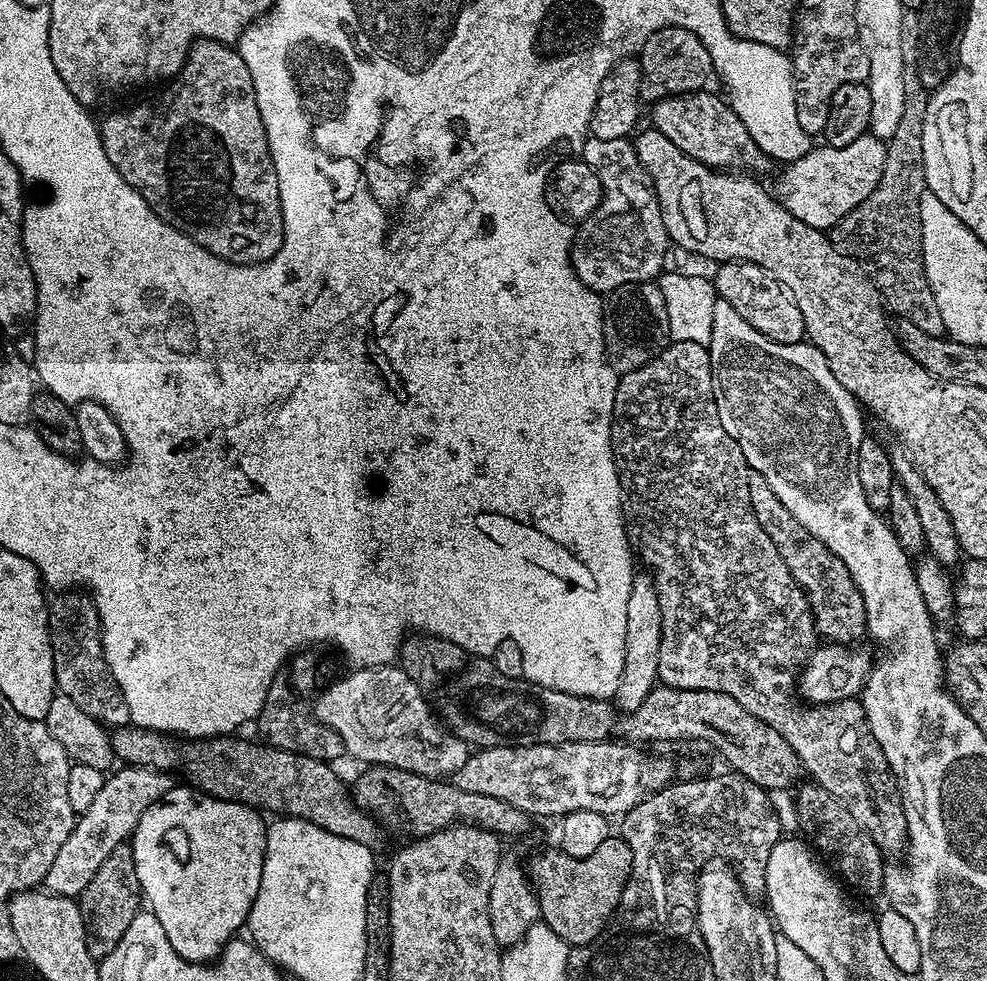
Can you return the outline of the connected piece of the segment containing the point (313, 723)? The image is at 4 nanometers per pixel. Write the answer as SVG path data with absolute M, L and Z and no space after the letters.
M304 654L297 655L291 664L293 670L296 671L292 680L290 677L284 676L285 674L275 676L268 688L270 702L265 703L264 707L260 709L258 725L260 724L261 734L265 736L263 739L273 748L285 748L291 752L298 752L301 756L313 756L319 760L336 762L339 756L345 755L342 738L338 738L338 734L334 734L334 730L330 730L325 724L321 724L319 720L315 719L311 711L296 712L295 706L288 701L292 696L292 688L300 696L310 695L309 697L311 697L313 695L311 680L316 664L312 660L307 660Z

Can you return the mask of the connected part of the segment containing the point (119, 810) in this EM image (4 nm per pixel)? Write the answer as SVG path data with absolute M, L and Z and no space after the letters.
M137 764L118 768L105 779L94 803L77 815L70 838L62 842L62 850L58 850L50 870L44 875L43 887L55 896L79 897L80 893L86 890L86 886L90 886L90 878L98 874L98 866L102 866L102 862L106 862L106 858L114 854L119 844L125 843L131 837L142 814L146 814L146 810L150 810L150 806L154 806L154 802L161 800L174 786L172 772Z

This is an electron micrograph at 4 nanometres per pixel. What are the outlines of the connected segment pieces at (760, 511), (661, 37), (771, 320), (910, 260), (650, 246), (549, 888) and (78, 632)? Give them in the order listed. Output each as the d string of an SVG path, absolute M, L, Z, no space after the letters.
M749 471L748 489L750 490L750 502L756 515L756 520L770 534L770 542L778 546L778 554L786 562L794 582L808 596L808 601L812 607L812 616L816 620L816 631L825 641L833 644L855 645L856 640L861 635L865 635L868 623L866 622L866 608L864 599L842 558L838 558L832 551L810 534L782 502L778 502L778 494L770 490L770 482L761 472Z
M685 28L658 30L644 47L639 49L640 98L644 102L665 100L667 96L680 96L683 92L699 92L708 76L713 75L712 59L702 42Z
M749 260L724 262L717 268L720 268L714 275L717 297L730 302L730 306L734 306L734 310L738 310L738 314L742 314L742 318L754 326L754 330L779 344L798 344L805 339L802 310L798 310L787 288L779 284L772 273L751 264Z
M912 66L905 67L904 81L906 82L906 106L902 109L898 130L894 130L894 134L886 141L886 166L882 166L882 178L878 178L878 186L874 186L866 202L854 206L854 210L850 210L846 218L838 221L834 229L834 240L837 245L842 246L843 251L850 256L855 256L867 268L868 277L875 282L883 303L891 311L893 308L899 319L914 322L914 326L918 326L918 330L926 330L926 334L944 336L942 313L938 311L938 302L934 302L934 294L926 278L920 233L920 196L926 190L922 158L922 126L926 122L926 106L930 92L919 81L919 76Z
M592 136L585 140L582 149L582 159L591 168L612 168L608 176L606 172L603 181L600 205L581 221L581 228L575 233L570 251L576 277L597 294L613 292L623 284L655 281L665 267L664 254L670 249L668 231L662 222L662 210L656 201L656 193L643 179L635 180L630 173L620 169L628 164L628 156L620 147L622 141L618 138L603 140Z
M613 834L606 838L606 842L602 842L602 846L598 846L598 850L594 850L594 854L586 854L586 858L574 858L560 851L559 847L552 846L545 852L538 853L526 864L526 871L536 890L536 901L540 904L543 923L548 924L554 934L558 934L558 938L562 938L570 946L588 944L591 940L597 940L609 927L619 909L622 890L632 873L632 851L623 835Z
M64 590L53 595L48 604L48 633L52 643L54 674L59 695L74 698L90 718L105 726L124 726L130 721L130 706L126 706L118 682L104 660L104 643L100 641L100 619L96 604L84 590Z

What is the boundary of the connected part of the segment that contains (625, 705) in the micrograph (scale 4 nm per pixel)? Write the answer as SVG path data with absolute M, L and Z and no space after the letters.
M647 571L632 576L630 602L626 602L626 662L614 703L621 713L638 710L646 694L658 684L658 654L662 650L662 606L658 604L656 582Z

